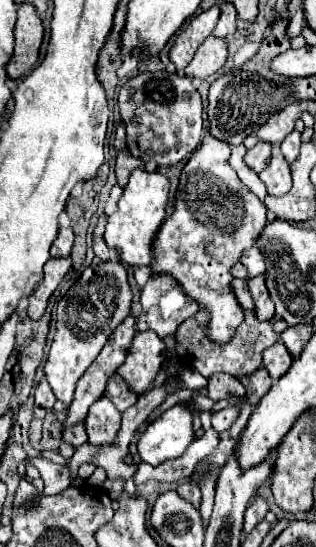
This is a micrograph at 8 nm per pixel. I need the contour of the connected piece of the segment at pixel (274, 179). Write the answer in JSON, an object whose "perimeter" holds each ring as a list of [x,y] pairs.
{"perimeter":[[[274,145],[272,151],[272,161],[270,165],[260,173],[260,179],[264,181],[268,195],[272,197],[280,197],[284,193],[288,193],[288,189],[292,187],[292,177],[290,177],[290,165],[286,163],[284,155],[280,153],[280,147]]]}

